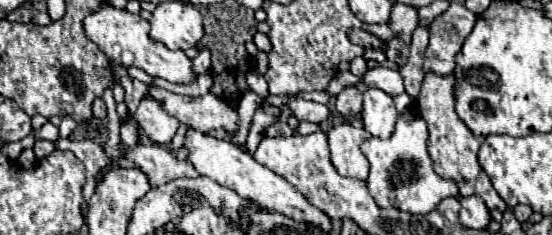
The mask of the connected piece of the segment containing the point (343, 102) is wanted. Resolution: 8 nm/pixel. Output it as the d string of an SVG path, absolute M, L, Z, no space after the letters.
M344 88L336 96L336 110L342 114L346 120L356 118L362 112L362 94L356 88Z

